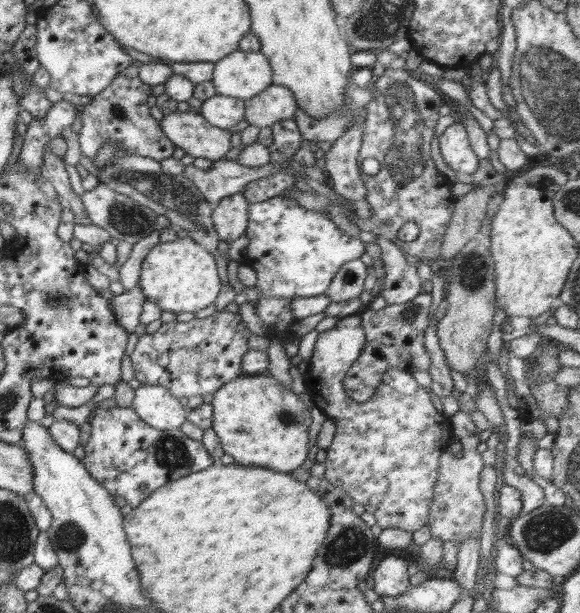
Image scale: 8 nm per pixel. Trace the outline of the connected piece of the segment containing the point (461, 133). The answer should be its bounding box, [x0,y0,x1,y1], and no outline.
[439,120,479,174]

